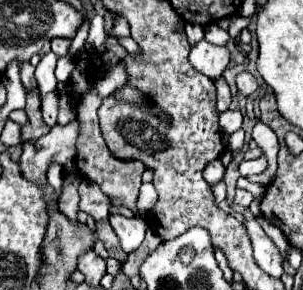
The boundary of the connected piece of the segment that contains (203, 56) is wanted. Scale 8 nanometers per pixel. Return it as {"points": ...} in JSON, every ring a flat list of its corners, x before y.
{"points":[[201,40,199,44,195,44,191,48,191,54,189,54,189,62,191,66,209,76,211,80,219,78,223,74,223,70,229,66,229,50,227,46,215,46,207,40]]}

